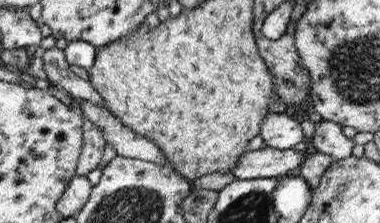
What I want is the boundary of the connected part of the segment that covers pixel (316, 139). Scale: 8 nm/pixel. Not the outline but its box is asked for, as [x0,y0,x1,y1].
[311,122,354,160]

